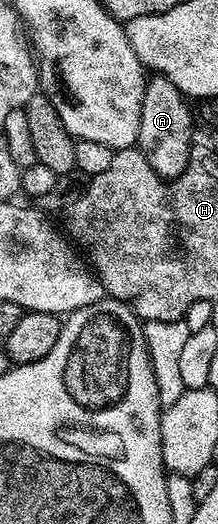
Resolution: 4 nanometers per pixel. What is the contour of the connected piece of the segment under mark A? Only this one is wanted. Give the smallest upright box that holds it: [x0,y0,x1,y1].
[137,74,196,180]

